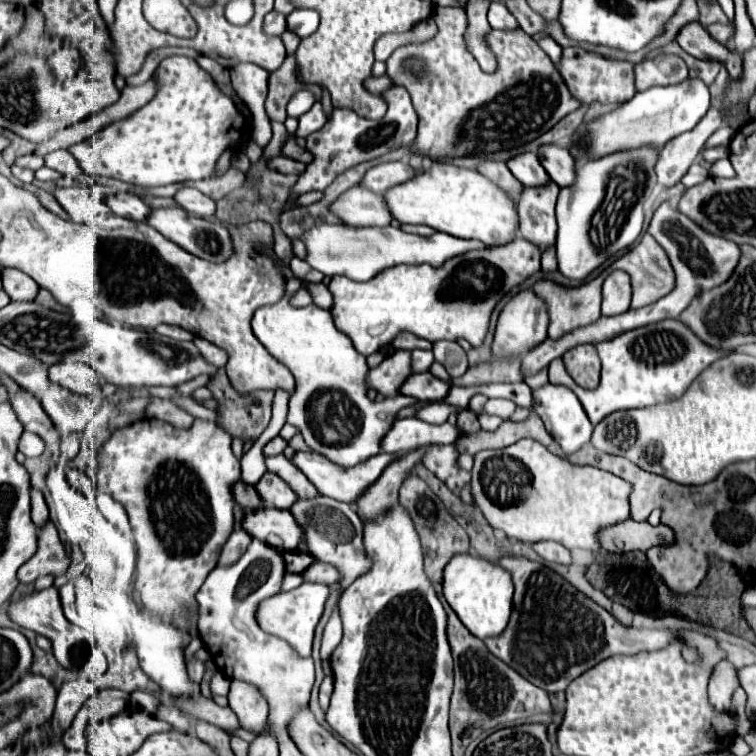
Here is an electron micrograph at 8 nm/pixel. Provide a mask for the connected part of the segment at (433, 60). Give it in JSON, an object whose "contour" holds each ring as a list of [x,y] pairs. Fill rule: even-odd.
{"contour":[[[436,7],[434,15],[438,33],[432,39],[398,47],[386,61],[386,75],[394,85],[400,85],[410,93],[420,119],[412,151],[430,157],[458,157],[478,151],[494,153],[540,137],[562,117],[580,107],[556,65],[530,35],[522,31],[490,31],[486,43],[494,49],[498,67],[494,73],[484,73],[466,47],[466,11],[462,7]],[[406,57],[424,59],[430,75],[416,77],[408,73],[402,65]]]}

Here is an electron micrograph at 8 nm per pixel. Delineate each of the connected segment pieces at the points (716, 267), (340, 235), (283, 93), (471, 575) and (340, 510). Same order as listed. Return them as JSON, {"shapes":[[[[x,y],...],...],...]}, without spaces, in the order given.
{"shapes":[[[[668,201],[662,203],[656,209],[656,213],[652,217],[652,223],[648,227],[648,233],[668,253],[670,263],[672,263],[672,267],[678,275],[678,287],[672,293],[668,293],[666,297],[662,297],[656,303],[650,303],[642,309],[630,309],[630,311],[626,311],[622,315],[614,315],[614,317],[600,317],[596,323],[590,323],[582,329],[574,329],[574,331],[562,335],[560,339],[546,339],[546,341],[538,343],[534,349],[530,349],[528,353],[522,355],[522,367],[520,367],[522,377],[536,375],[540,369],[548,367],[552,359],[562,357],[568,349],[572,349],[576,345],[582,345],[582,343],[596,345],[596,343],[614,339],[620,333],[626,333],[626,331],[632,331],[632,329],[638,329],[638,327],[646,327],[650,323],[658,323],[658,321],[664,321],[664,319],[676,319],[700,291],[712,289],[712,287],[720,285],[722,281],[726,281],[730,277],[730,273],[734,271],[734,265],[738,263],[738,257],[740,257],[740,249],[738,249],[736,243],[726,241],[724,237],[718,237],[714,233],[708,233],[706,229],[696,225],[690,217],[686,217],[678,209],[670,207]]],[[[314,225],[310,231],[304,233],[302,241],[306,243],[308,257],[306,261],[318,269],[322,275],[344,275],[354,281],[368,281],[378,271],[394,265],[432,265],[442,267],[448,259],[464,255],[474,249],[490,249],[490,245],[478,239],[460,239],[446,233],[434,233],[432,237],[408,235],[402,233],[394,225],[386,227],[348,227],[348,225]]],[[[294,55],[287,56],[283,64],[276,71],[269,74],[268,94],[265,100],[265,111],[269,119],[271,121],[280,121],[280,123],[284,123],[288,101],[292,99],[292,95],[294,95],[296,91],[300,91],[304,86],[315,94],[317,97],[316,101],[321,101],[321,98],[319,98],[322,94],[321,87],[314,84],[304,85],[300,83],[300,81],[294,77]]],[[[470,553],[454,555],[446,563],[446,569],[444,569],[442,593],[448,601],[448,605],[460,617],[460,621],[466,625],[466,629],[472,635],[476,635],[478,639],[494,637],[494,635],[502,633],[502,629],[508,625],[514,587],[512,587],[510,573],[496,563],[474,557]]],[[[314,497],[314,499],[302,499],[296,501],[290,507],[290,513],[294,521],[302,527],[304,531],[304,551],[312,553],[316,561],[330,563],[338,569],[342,581],[340,593],[362,573],[370,569],[370,559],[364,555],[364,543],[362,543],[362,519],[358,517],[356,509],[348,503],[340,503],[330,497]]]]}

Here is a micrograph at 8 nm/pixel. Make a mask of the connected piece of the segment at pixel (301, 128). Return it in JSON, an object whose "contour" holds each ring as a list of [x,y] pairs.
{"contour":[[[314,103],[310,111],[306,111],[300,119],[298,119],[298,129],[296,129],[296,137],[306,139],[308,135],[312,135],[314,131],[322,129],[326,123],[326,115],[322,111],[320,103]]]}

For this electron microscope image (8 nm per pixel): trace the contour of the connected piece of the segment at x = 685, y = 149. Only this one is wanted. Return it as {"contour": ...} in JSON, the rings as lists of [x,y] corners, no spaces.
{"contour":[[[710,107],[706,117],[702,117],[702,121],[694,129],[670,139],[664,145],[656,165],[658,183],[664,187],[676,185],[690,169],[690,165],[698,161],[698,155],[704,149],[704,143],[720,125],[722,125],[720,111],[716,107]]]}

